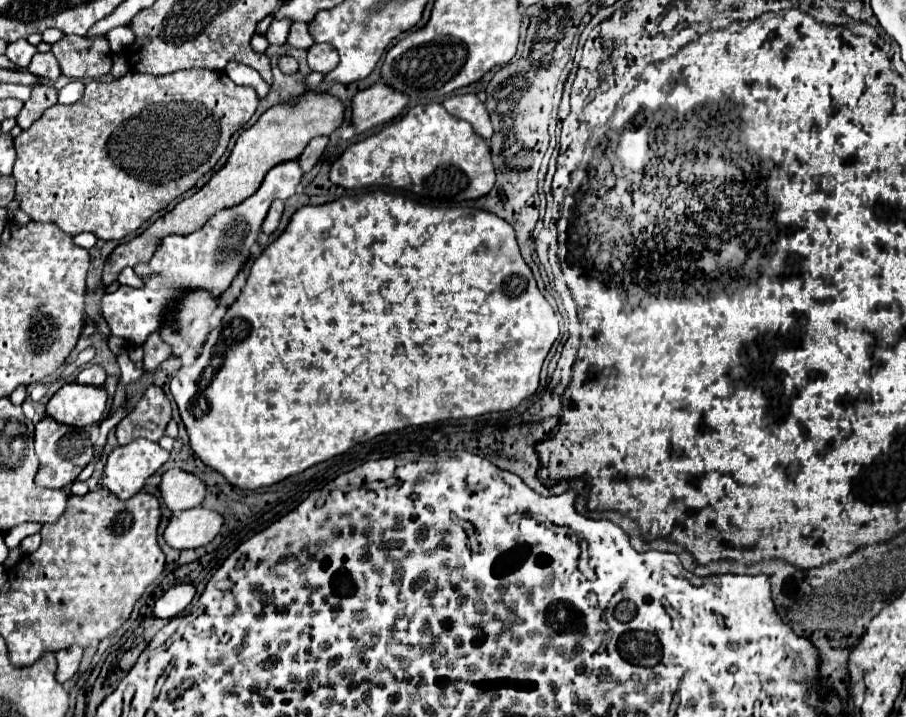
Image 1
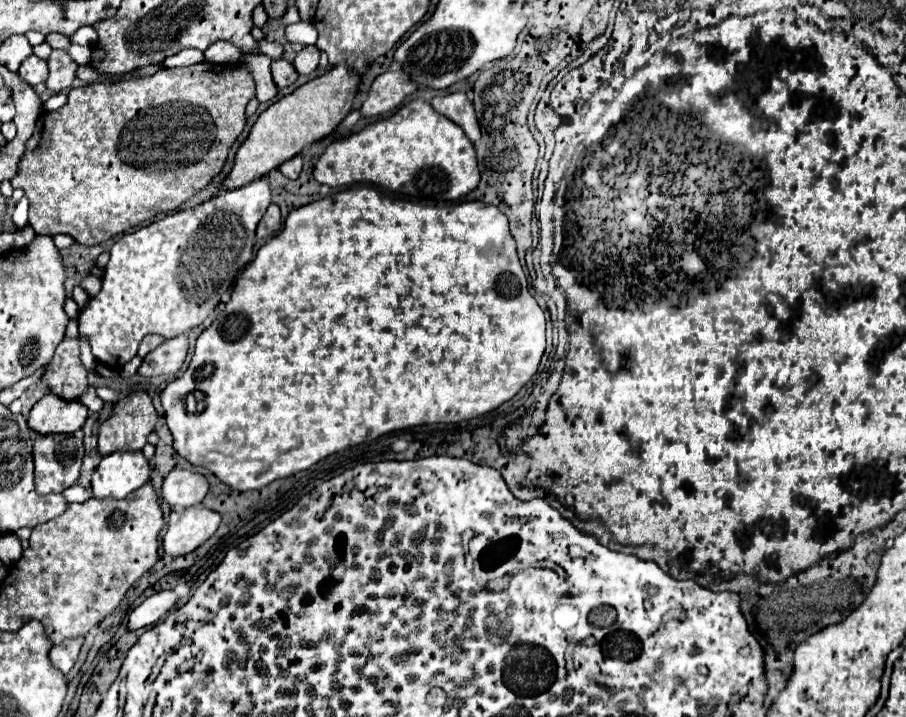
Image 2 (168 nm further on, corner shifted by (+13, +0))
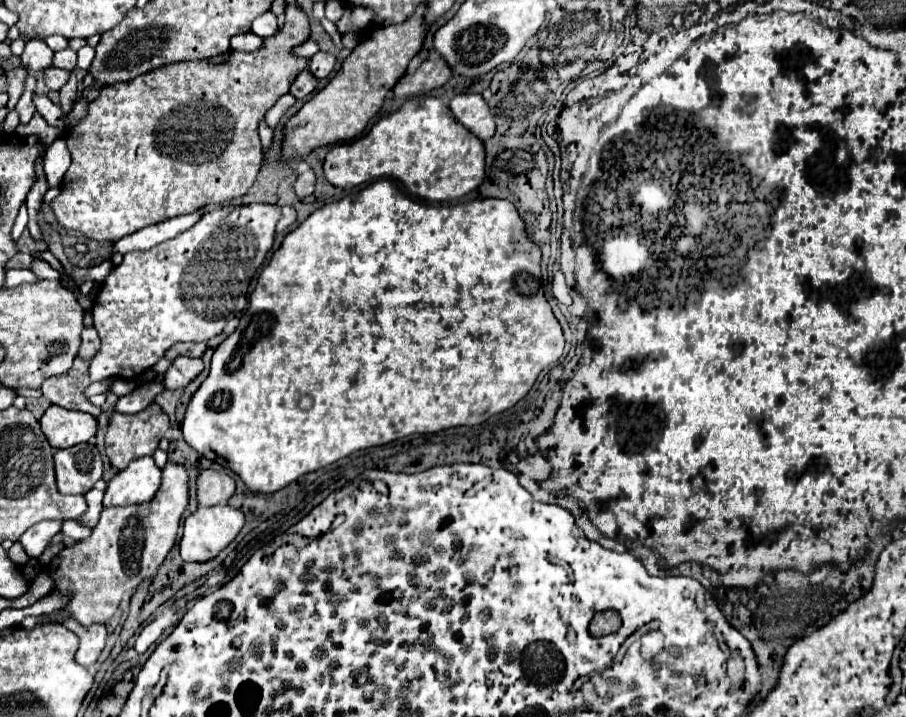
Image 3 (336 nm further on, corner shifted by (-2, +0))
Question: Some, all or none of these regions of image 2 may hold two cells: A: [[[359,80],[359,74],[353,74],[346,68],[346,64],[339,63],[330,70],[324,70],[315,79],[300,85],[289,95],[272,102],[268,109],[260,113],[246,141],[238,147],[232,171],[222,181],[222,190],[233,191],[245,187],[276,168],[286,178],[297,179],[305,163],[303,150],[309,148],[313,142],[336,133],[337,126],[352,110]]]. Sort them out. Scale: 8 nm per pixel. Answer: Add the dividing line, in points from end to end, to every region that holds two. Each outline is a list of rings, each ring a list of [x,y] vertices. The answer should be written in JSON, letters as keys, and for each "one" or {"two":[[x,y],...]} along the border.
{"A":{"two":[[301,153],[296,153],[277,168]]}}

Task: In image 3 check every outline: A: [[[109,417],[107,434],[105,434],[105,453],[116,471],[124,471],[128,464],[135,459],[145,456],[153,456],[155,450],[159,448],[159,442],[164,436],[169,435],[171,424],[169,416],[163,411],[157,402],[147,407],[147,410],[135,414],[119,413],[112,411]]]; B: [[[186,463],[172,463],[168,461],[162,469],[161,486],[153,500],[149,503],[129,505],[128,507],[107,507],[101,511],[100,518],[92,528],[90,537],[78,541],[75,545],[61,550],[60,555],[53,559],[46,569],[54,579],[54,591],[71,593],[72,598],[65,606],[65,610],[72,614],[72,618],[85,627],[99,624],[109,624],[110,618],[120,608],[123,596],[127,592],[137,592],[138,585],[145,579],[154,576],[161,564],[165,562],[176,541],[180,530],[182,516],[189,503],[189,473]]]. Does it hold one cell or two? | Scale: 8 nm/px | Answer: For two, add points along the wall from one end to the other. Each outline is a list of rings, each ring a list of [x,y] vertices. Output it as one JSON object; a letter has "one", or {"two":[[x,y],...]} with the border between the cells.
{"A":"one","B":"one"}

